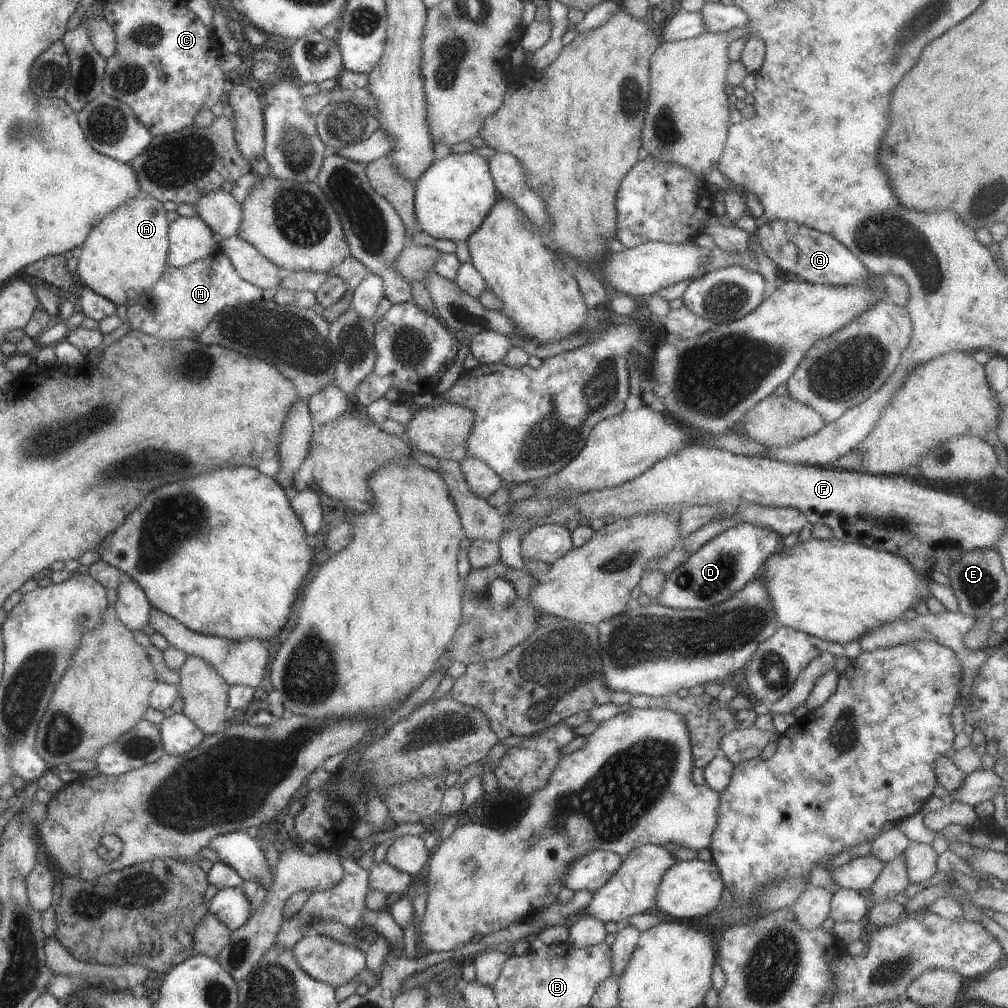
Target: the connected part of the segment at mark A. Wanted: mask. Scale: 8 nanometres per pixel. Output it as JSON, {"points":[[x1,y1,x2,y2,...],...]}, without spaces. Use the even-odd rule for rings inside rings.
{"points":[[140,193,104,216,81,246,82,253,74,271,77,279,116,306,127,307,140,300,166,270,170,226,166,213,162,201]]}

